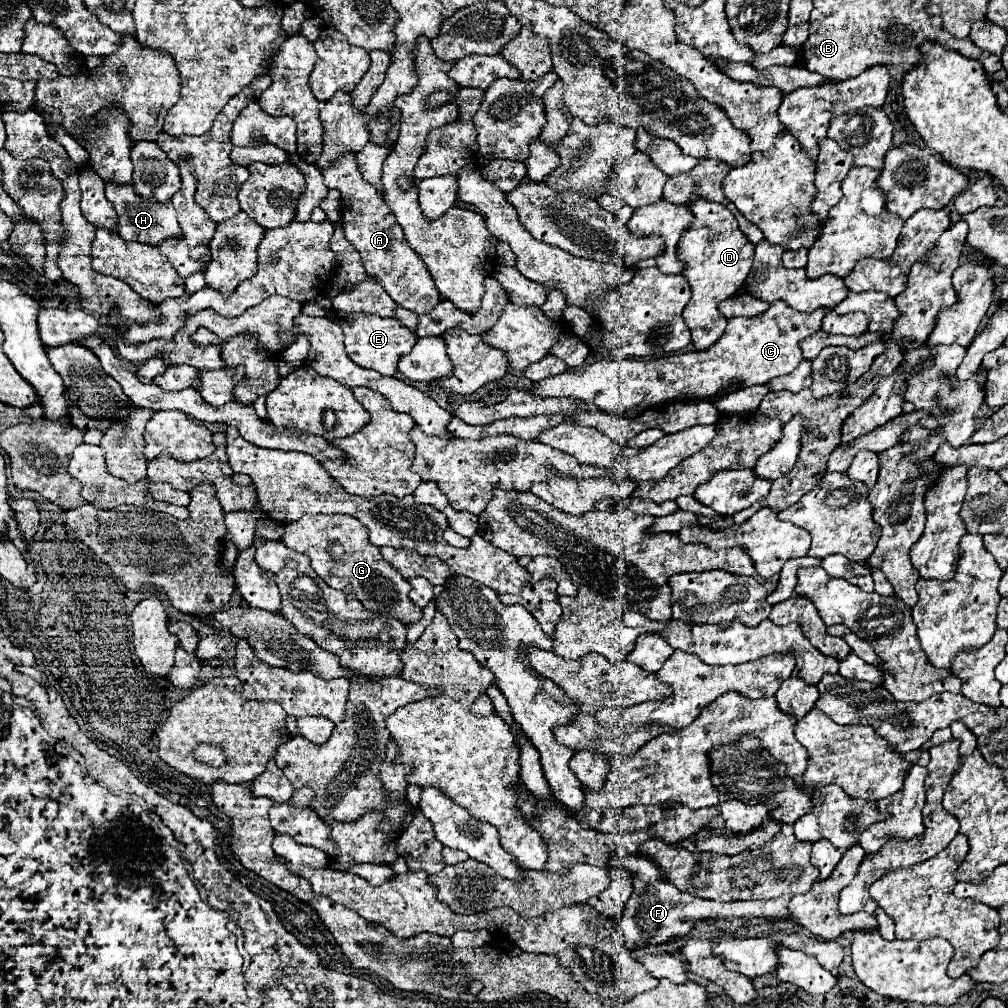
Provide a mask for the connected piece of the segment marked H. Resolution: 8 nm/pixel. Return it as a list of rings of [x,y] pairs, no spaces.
[[[105,184],[105,196],[115,206],[117,224],[119,224],[119,236],[123,240],[133,240],[133,242],[157,246],[157,244],[161,244],[165,240],[181,236],[181,226],[177,222],[177,214],[175,214],[175,208],[173,208],[171,202],[161,204],[157,200],[137,196],[137,192],[133,190],[131,184],[125,184],[125,186]]]

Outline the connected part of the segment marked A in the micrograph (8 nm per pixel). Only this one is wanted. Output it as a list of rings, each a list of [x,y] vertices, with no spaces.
[[[351,152],[343,154],[333,164],[333,168],[329,166],[323,172],[323,178],[327,188],[337,188],[341,192],[341,198],[345,204],[345,210],[343,210],[345,236],[361,254],[365,272],[373,276],[397,304],[417,314],[431,312],[439,302],[439,292],[433,284],[433,278],[429,276],[421,256],[417,256],[417,252],[413,252],[413,248],[409,248],[409,244],[405,242],[403,230],[399,228],[395,216],[391,214],[381,194],[361,178],[359,166],[355,162],[355,154]]]

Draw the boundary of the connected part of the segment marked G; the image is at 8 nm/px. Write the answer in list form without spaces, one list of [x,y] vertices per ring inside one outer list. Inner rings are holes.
[[[317,514],[317,516],[303,516],[297,522],[289,522],[285,526],[283,542],[311,558],[311,568],[323,578],[331,588],[343,590],[347,594],[355,594],[365,608],[371,608],[377,614],[393,616],[403,624],[413,624],[421,620],[421,610],[415,608],[409,600],[409,582],[381,558],[377,546],[369,542],[369,532],[365,530],[359,520],[345,514]],[[331,544],[341,544],[345,554],[341,560],[331,556]]]

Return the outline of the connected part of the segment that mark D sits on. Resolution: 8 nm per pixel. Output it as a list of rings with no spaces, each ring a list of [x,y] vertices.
[[[697,198],[689,204],[689,210],[693,212],[695,220],[681,234],[679,256],[681,260],[685,260],[685,272],[681,274],[691,284],[693,296],[683,310],[683,318],[691,330],[695,350],[707,350],[723,336],[725,328],[725,318],[717,310],[717,304],[743,288],[753,264],[755,246],[739,230],[737,218],[723,204]]]

